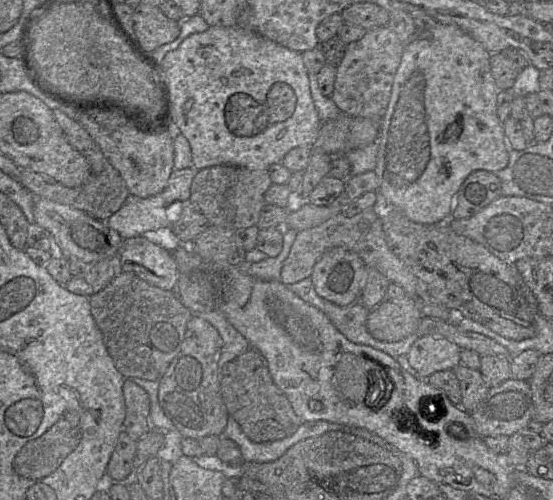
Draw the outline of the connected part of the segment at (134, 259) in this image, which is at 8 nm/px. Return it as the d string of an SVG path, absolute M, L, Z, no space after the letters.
M136 236L123 239L117 255L123 272L133 273L150 285L175 292L178 269L171 251L152 243L145 236Z

